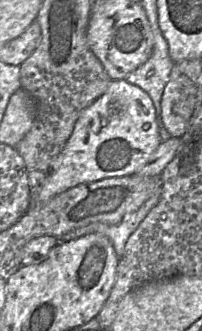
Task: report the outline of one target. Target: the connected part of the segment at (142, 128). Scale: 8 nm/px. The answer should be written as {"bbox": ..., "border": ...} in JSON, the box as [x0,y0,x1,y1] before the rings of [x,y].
{"bbox":[30,79,161,208],"border":[[[125,79],[112,80],[105,93],[79,115],[65,147],[48,168],[42,188],[37,194],[31,195],[30,208],[44,205],[57,194],[80,184],[92,183],[105,178],[134,175],[161,143],[156,111],[149,95]]]}

